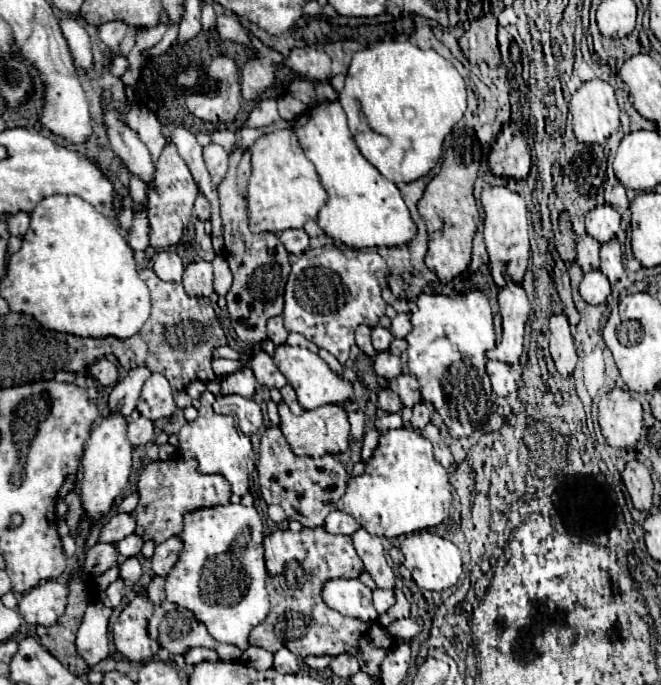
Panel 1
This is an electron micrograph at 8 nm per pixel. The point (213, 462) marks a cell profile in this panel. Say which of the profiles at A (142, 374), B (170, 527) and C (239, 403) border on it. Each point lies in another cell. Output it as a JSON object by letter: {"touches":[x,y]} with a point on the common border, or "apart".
{"A":"apart","B":{"touches":[211,473]},"C":{"touches":[231,416]}}

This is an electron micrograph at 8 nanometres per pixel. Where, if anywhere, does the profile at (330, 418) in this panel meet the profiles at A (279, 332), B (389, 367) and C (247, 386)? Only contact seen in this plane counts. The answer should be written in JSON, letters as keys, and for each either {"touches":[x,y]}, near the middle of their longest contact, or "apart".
{"A":"apart","B":"apart","C":"apart"}

